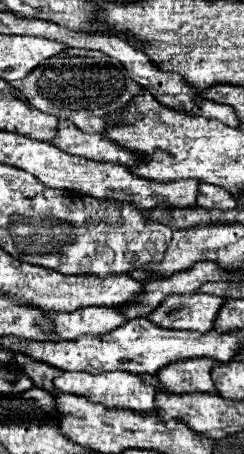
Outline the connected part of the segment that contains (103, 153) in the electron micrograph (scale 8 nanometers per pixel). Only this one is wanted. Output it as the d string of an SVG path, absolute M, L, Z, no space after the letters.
M59 120L57 136L49 140L49 144L57 144L57 148L63 148L67 154L75 154L81 158L91 158L97 162L117 162L123 166L135 166L139 160L129 150L123 150L121 146L113 144L111 140L103 138L101 134L85 134L77 130L69 120Z

